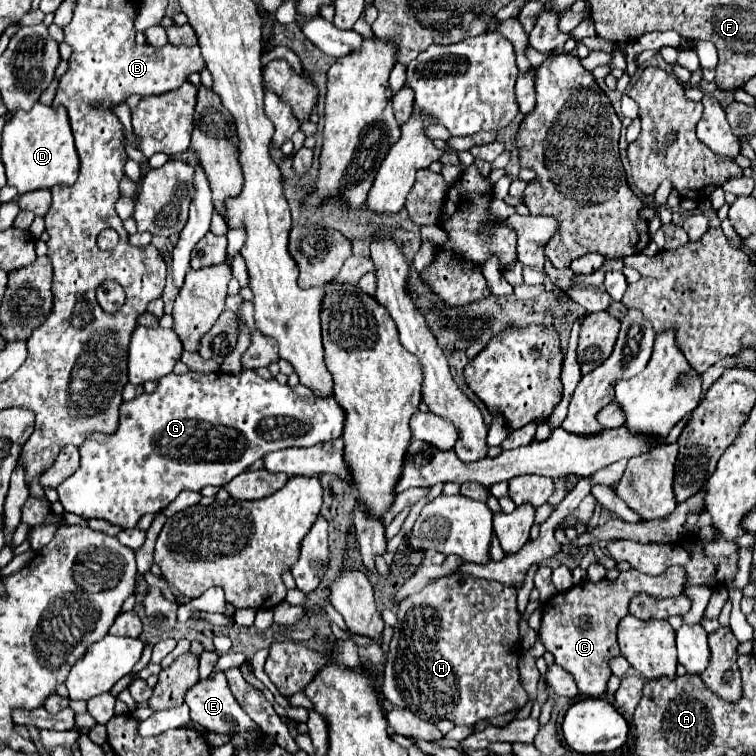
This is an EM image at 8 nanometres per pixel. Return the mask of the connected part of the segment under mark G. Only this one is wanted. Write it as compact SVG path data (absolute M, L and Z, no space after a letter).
M243 370L243 374L231 376L231 374L221 374L221 372L213 372L213 374L199 374L199 372L187 372L187 374L167 374L159 380L159 386L153 394L141 394L129 402L123 402L119 408L119 428L113 436L101 436L101 434L93 434L91 438L87 438L87 442L83 442L83 446L79 448L81 452L81 466L79 470L69 476L65 482L59 484L57 492L59 492L59 500L63 504L63 508L67 512L85 516L85 518L103 518L109 520L111 524L117 524L121 528L133 528L137 524L137 520L143 514L157 514L159 510L165 510L181 490L195 490L199 492L201 488L213 484L213 486L223 486L229 480L233 480L235 476L239 476L241 472L245 472L255 460L263 458L269 452L275 450L283 450L283 448L293 448L293 446L315 446L321 442L329 442L335 440L343 434L345 428L345 410L337 404L335 398L301 398L293 392L291 386L281 386L275 378L273 380L265 380L261 376L257 376L253 370Z

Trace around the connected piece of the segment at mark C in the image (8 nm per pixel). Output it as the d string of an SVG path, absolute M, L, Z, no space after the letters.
M671 566L663 574L649 576L631 568L621 572L617 580L603 578L599 582L583 580L577 586L559 592L543 606L543 620L539 628L541 642L555 656L555 664L563 666L579 688L579 694L601 698L607 692L607 682L611 678L609 660L621 656L617 644L617 624L629 612L629 600L633 594L647 592L655 598L667 598L681 592L683 568Z

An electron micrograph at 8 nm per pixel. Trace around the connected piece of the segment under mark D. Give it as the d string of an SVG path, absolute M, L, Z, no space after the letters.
M37 102L29 112L17 110L11 122L3 128L3 164L7 170L7 184L15 186L19 194L27 194L41 188L53 188L55 184L71 186L75 184L81 162L75 148L73 130L67 118L67 112L59 106L57 110L51 106L43 106Z

